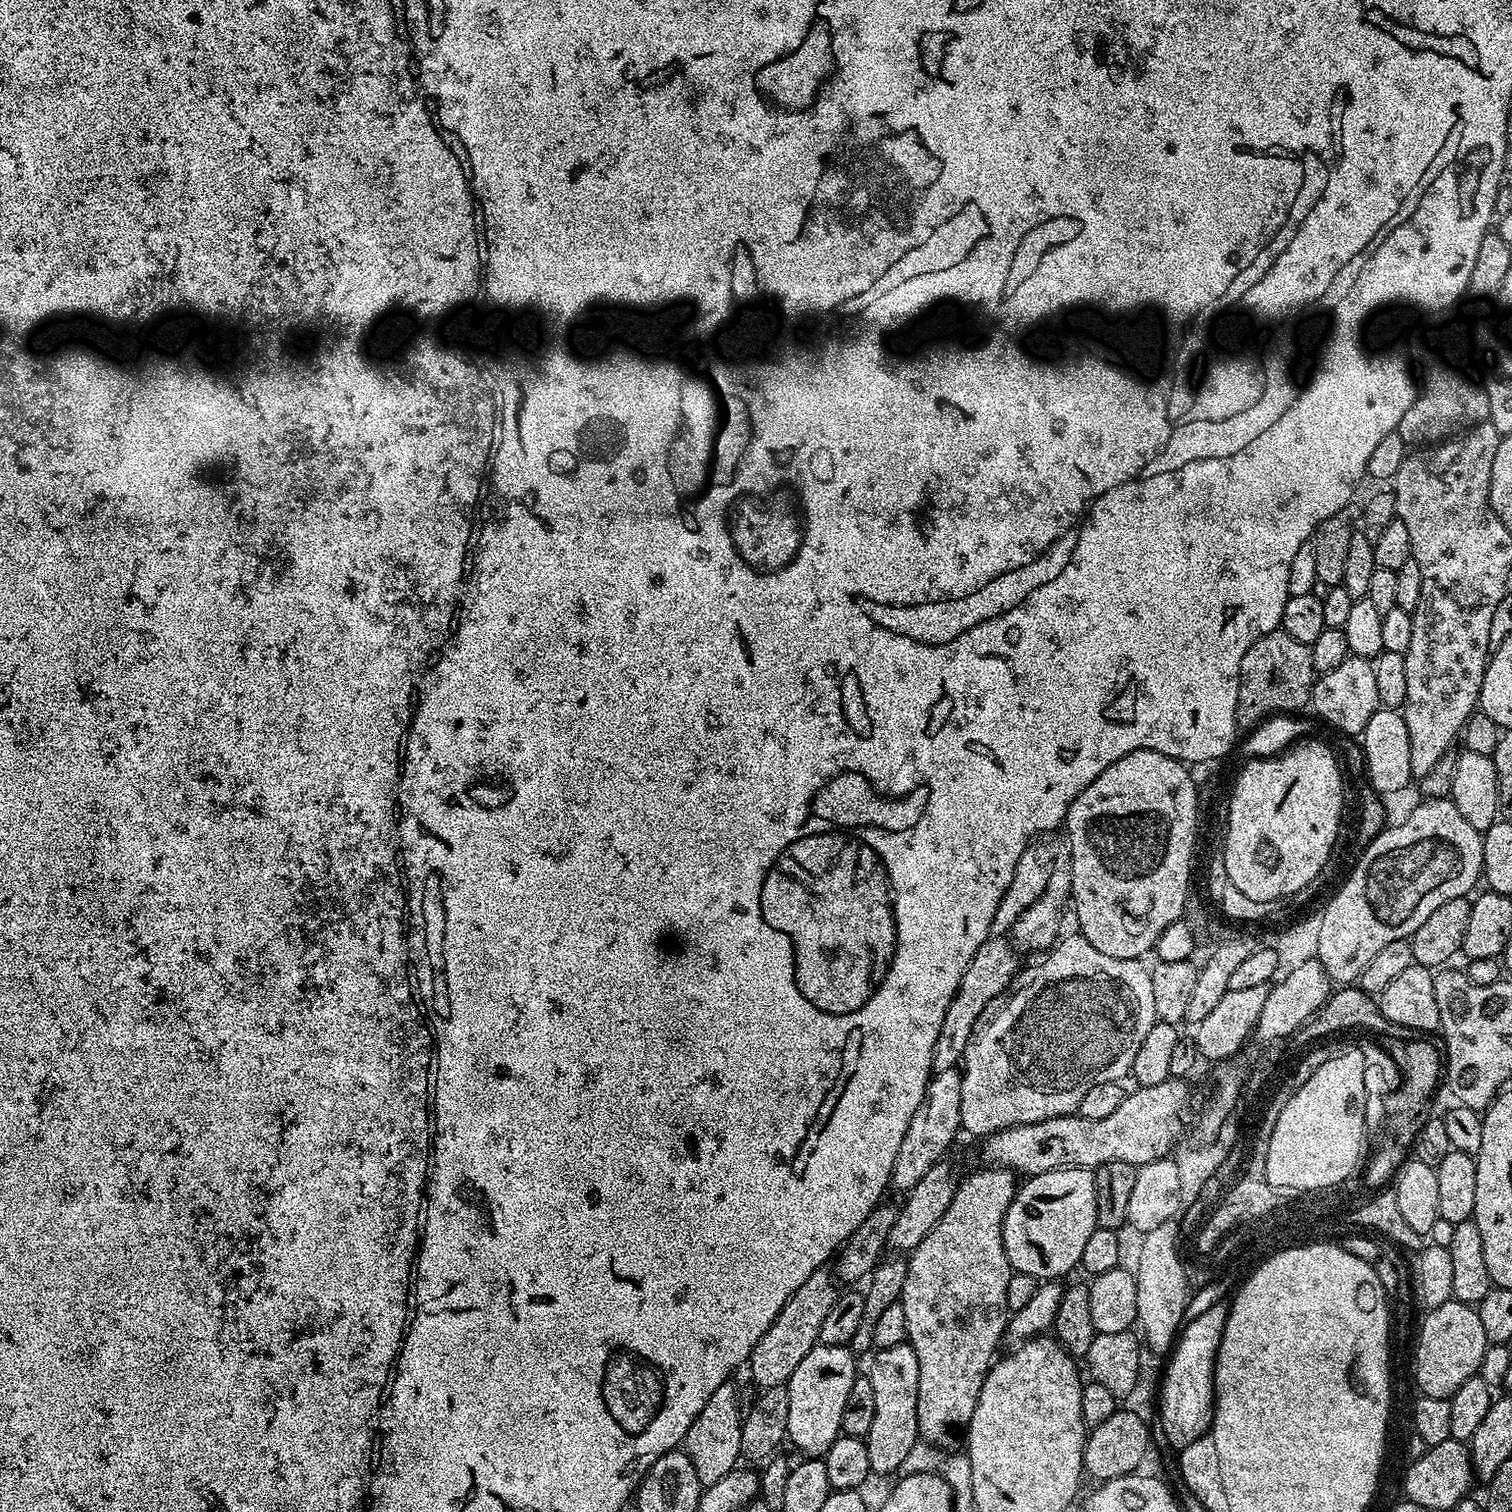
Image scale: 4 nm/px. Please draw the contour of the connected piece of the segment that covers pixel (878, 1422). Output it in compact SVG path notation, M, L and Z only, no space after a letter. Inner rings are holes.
M911 1344L879 1349L871 1357L872 1365L866 1368L870 1386L874 1386L874 1423L866 1437L870 1466L878 1477L887 1472L900 1472L906 1462L906 1454L920 1440L918 1430L918 1354Z

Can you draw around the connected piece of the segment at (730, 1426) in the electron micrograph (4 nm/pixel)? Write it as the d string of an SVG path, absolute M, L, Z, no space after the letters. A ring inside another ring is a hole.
M729 1382L718 1386L718 1390L710 1394L710 1402L702 1406L702 1414L694 1418L690 1430L684 1436L683 1451L687 1452L690 1462L694 1464L694 1474L698 1474L698 1482L702 1486L726 1478L726 1474L730 1474L742 1460L742 1404L740 1408L740 1396L736 1393L734 1384Z

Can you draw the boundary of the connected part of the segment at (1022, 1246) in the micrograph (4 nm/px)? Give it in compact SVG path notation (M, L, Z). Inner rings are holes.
M1055 1168L1037 1176L1029 1176L1017 1187L1016 1197L1010 1202L1002 1222L1002 1246L1013 1272L1030 1274L1040 1282L1052 1282L1057 1278L1064 1278L1060 1276L1079 1265L1082 1249L1095 1228L1093 1173L1086 1168Z

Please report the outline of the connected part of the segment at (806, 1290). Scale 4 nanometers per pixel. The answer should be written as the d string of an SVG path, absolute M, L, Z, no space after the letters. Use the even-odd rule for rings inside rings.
M827 1267L814 1270L814 1274L810 1274L810 1278L806 1278L798 1290L794 1290L786 1306L778 1310L778 1318L770 1322L770 1330L758 1338L758 1346L754 1346L748 1358L746 1368L752 1371L752 1380L757 1384L757 1389L787 1385L790 1374L794 1374L802 1358L806 1358L813 1346L820 1343L820 1327L826 1314L830 1314L837 1295L837 1281Z

